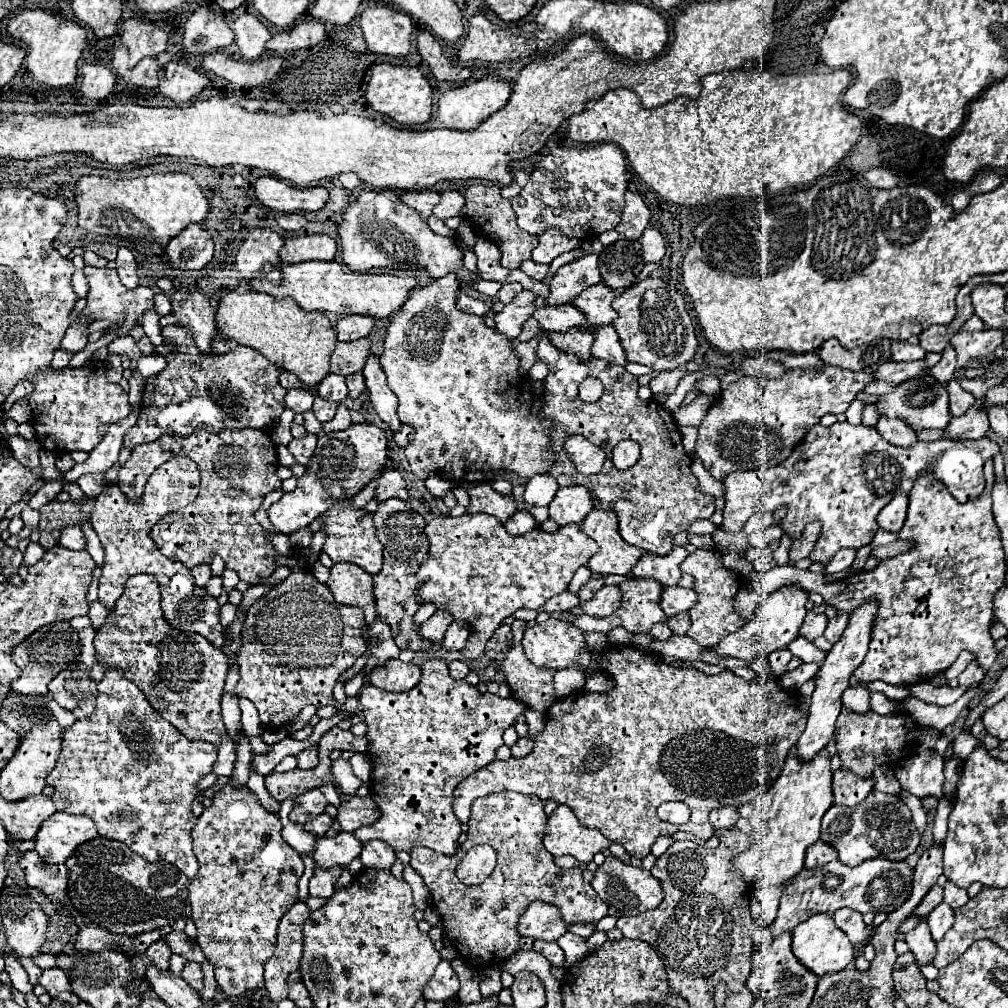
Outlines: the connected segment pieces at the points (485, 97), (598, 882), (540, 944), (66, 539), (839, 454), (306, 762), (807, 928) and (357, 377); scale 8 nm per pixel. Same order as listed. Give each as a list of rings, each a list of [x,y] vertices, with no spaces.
[[[485,77],[475,83],[449,89],[439,99],[437,121],[441,127],[447,127],[447,129],[471,131],[477,125],[481,125],[487,117],[491,117],[495,111],[499,111],[509,101],[509,95],[511,95],[511,85],[503,79],[497,79],[497,77]]]
[[[607,857],[603,861],[603,865],[599,865],[595,879],[591,881],[591,887],[607,903],[609,915],[615,915],[615,917],[639,915],[639,913],[659,907],[659,903],[663,901],[663,889],[659,885],[659,879],[655,879],[651,875],[651,871],[647,871],[643,867],[633,867],[617,857]]]
[[[535,941],[533,943],[533,951],[537,951],[537,953],[541,953],[543,957],[547,957],[549,961],[551,961],[551,965],[555,965],[555,967],[561,967],[563,965],[563,961],[565,961],[565,955],[563,955],[563,949],[553,941],[553,943],[549,943],[549,941]]]
[[[69,525],[69,527],[63,527],[61,529],[61,539],[59,539],[59,545],[67,547],[67,549],[85,549],[85,537],[81,533],[81,527],[79,525]]]
[[[837,421],[831,427],[815,425],[783,463],[769,469],[735,471],[723,479],[725,507],[721,527],[727,533],[739,533],[751,515],[785,509],[779,527],[791,539],[799,539],[809,523],[819,521],[821,533],[809,559],[825,567],[839,549],[861,549],[869,545],[879,529],[875,521],[877,513],[895,495],[909,493],[923,471],[935,473],[935,479],[939,479],[957,501],[975,499],[985,485],[983,465],[999,451],[999,443],[989,437],[975,441],[917,441],[911,447],[895,447],[887,443],[875,427],[851,425],[847,421]]]
[[[311,745],[309,749],[301,751],[297,755],[297,761],[299,761],[297,765],[301,769],[313,769],[313,767],[317,767],[317,763],[319,763],[319,759],[317,759],[317,745]]]
[[[815,913],[807,921],[803,921],[799,927],[795,927],[791,935],[793,935],[793,953],[795,953],[795,957],[807,969],[811,969],[815,975],[837,973],[837,971],[845,969],[855,957],[853,945],[849,943],[847,935],[841,929],[837,929],[837,925],[833,923],[833,917],[827,915],[827,913]]]
[[[353,373],[347,377],[347,387],[349,387],[349,397],[355,399],[365,391],[365,377],[363,373]]]

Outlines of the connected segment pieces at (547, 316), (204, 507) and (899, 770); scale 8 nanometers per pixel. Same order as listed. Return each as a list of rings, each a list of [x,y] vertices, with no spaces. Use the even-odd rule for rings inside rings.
[[[559,305],[555,309],[551,307],[541,307],[533,313],[533,317],[539,321],[539,325],[545,331],[557,331],[557,333],[565,333],[571,329],[589,329],[589,331],[597,331],[597,325],[591,325],[587,321],[587,317],[575,307],[575,305]]]
[[[195,429],[187,437],[161,435],[157,441],[133,447],[129,461],[119,471],[117,485],[130,501],[139,501],[143,495],[147,477],[169,459],[169,455],[187,455],[201,469],[201,489],[197,499],[183,511],[173,511],[161,517],[151,531],[151,539],[159,551],[171,561],[183,563],[193,569],[199,563],[209,563],[213,555],[223,557],[225,567],[239,573],[249,585],[257,585],[275,571],[275,549],[269,539],[263,537],[263,527],[255,521],[253,513],[263,503],[263,497],[279,489],[277,477],[277,445],[259,429],[223,429],[209,433],[207,429]]]
[[[919,747],[895,767],[895,777],[903,791],[909,791],[917,797],[943,797],[943,765],[945,761],[935,749]]]

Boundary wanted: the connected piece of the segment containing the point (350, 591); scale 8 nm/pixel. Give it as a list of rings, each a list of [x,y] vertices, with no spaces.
[[[335,563],[331,567],[327,587],[337,603],[363,609],[365,613],[363,637],[369,639],[369,623],[373,623],[379,617],[373,597],[373,575],[351,563]]]

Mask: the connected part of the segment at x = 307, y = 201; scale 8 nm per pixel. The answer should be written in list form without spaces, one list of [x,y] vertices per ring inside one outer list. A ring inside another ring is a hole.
[[[261,177],[255,183],[257,199],[273,211],[319,211],[329,193],[325,187],[295,187],[275,177]]]

